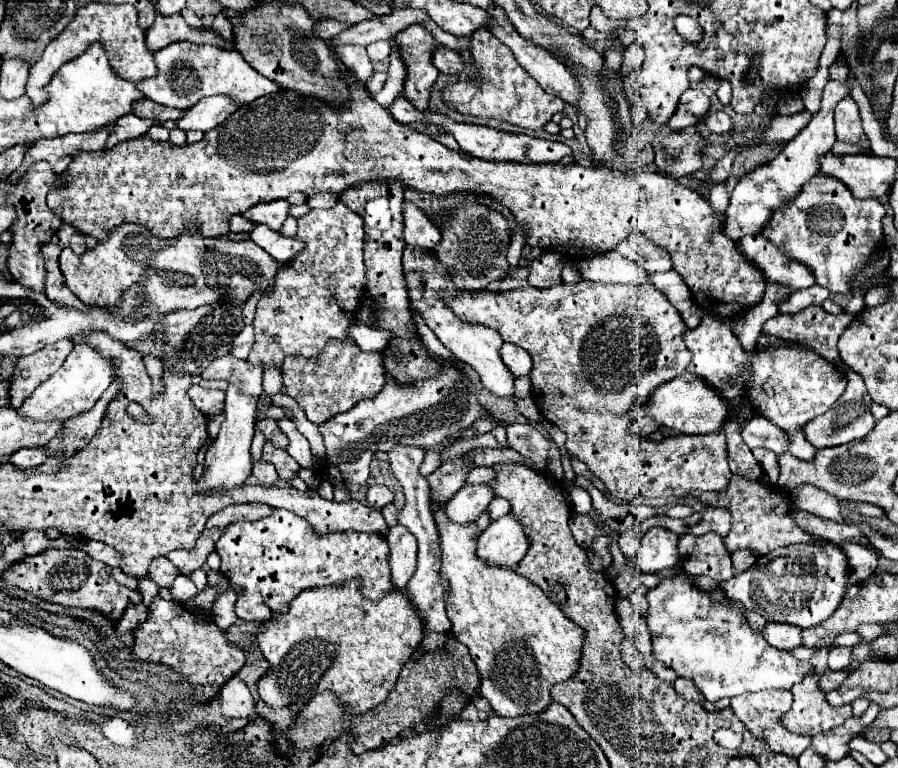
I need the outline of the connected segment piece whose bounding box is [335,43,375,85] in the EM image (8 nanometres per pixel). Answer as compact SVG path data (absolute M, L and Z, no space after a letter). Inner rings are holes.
M335 45L335 53L339 55L339 61L347 67L347 71L361 83L367 85L367 81L373 77L375 69L371 65L371 59L367 57L365 47L361 45Z

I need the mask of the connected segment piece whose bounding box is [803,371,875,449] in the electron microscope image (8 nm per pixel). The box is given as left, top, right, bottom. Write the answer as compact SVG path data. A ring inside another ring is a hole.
M849 371L845 393L839 397L839 401L827 413L823 413L821 417L815 417L807 425L803 425L803 433L815 449L835 447L835 445L843 445L843 443L849 443L855 439L863 439L875 427L875 419L871 415L871 405L873 405L873 401L863 385L863 379L857 373Z

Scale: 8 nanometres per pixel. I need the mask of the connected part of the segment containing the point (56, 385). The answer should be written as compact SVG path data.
M77 343L75 349L65 359L63 367L43 381L27 401L19 407L19 413L31 419L71 419L95 405L103 391L111 385L115 377L115 361L103 357L97 349L91 349L87 343Z

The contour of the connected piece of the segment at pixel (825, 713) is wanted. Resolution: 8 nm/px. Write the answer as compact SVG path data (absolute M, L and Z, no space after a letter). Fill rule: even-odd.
M809 673L799 685L793 685L791 693L793 705L783 715L781 723L793 733L815 737L843 725L853 715L851 705L827 705L827 693L821 691L817 673Z

